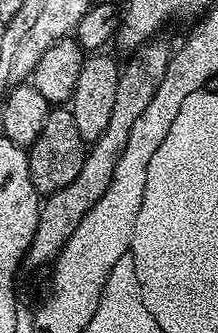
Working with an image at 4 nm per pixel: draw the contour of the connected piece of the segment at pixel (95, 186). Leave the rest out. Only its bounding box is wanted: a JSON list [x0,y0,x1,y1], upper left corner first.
[23,39,171,270]

